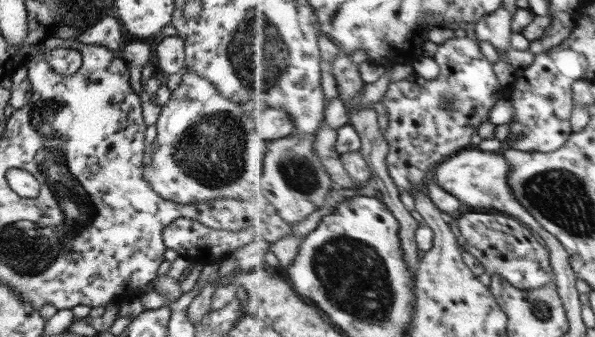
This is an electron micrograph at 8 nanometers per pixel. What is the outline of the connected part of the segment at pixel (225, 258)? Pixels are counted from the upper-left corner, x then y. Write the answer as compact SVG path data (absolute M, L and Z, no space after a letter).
M188 218L174 219L169 225L166 225L161 231L161 240L168 249L173 249L177 255L184 257L194 264L220 263L227 265L235 249L246 245L254 238L266 238L272 230L247 230L232 232L227 230L216 230L200 226L196 221L190 221Z

